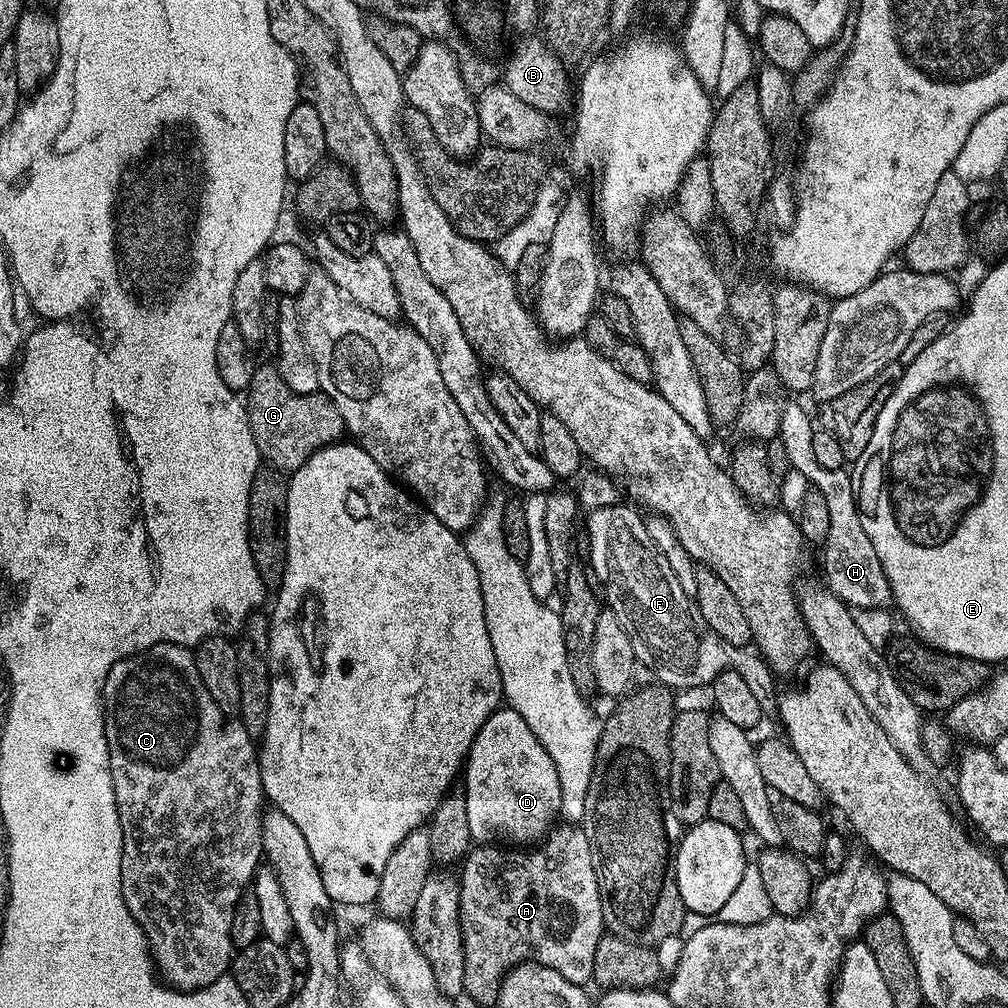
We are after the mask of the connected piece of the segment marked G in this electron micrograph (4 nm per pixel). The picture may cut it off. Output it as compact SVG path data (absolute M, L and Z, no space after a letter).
M271 363L257 365L253 369L250 386L244 392L244 401L247 417L250 420L251 434L254 435L254 442L259 448L261 459L276 468L277 471L286 474L291 474L299 469L302 462L306 462L306 458L310 458L310 454L314 454L318 449L337 443L346 432L342 414L338 414L330 397L321 391L314 394L294 394L282 382L280 372Z

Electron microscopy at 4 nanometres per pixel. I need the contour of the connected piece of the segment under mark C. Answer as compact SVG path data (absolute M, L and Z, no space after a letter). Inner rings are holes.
M155 644L145 652L137 652L135 656L119 660L106 678L102 699L104 729L110 754L110 774L114 782L114 798L122 822L122 898L132 917L142 926L157 973L173 988L181 990L209 988L219 976L229 971L234 959L230 934L234 910L240 897L251 885L252 877L256 875L257 867L264 854L262 813L266 808L266 797L260 777L257 745L239 719L225 714L218 706L218 702L210 698L210 690L206 690L198 674L195 655L187 647L179 644Z

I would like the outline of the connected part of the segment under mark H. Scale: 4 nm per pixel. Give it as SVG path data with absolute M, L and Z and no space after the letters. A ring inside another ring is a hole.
M784 404L782 422L778 439L786 446L786 454L790 458L792 468L806 474L809 485L822 494L830 513L830 534L828 543L823 545L824 576L829 590L843 604L855 610L857 608L888 608L893 603L890 582L882 570L882 562L878 562L878 554L874 554L874 546L870 546L870 538L866 530L862 530L860 508L856 504L857 485L847 476L844 468L826 470L826 466L818 463L814 455L814 434L817 429L812 425L808 412L800 404Z

